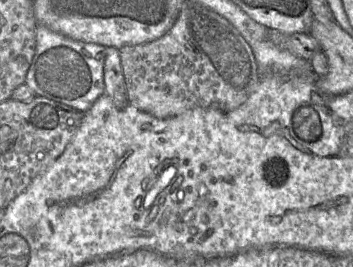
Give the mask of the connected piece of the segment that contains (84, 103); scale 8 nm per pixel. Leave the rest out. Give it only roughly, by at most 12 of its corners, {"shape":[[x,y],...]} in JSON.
{"shape":[[37,26],[25,83],[87,112],[105,93],[106,47]]}

